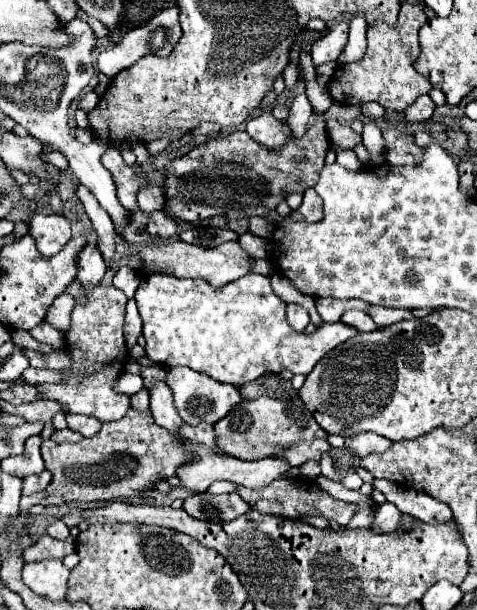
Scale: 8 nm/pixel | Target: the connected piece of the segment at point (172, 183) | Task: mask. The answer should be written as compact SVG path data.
M322 117L316 119L302 137L290 137L290 141L280 149L260 145L246 131L236 131L220 139L208 139L178 157L164 171L166 207L170 209L170 215L180 221L198 221L214 215L232 219L264 215L284 201L286 191L304 193L304 189L316 185L328 149L330 141L326 121Z

